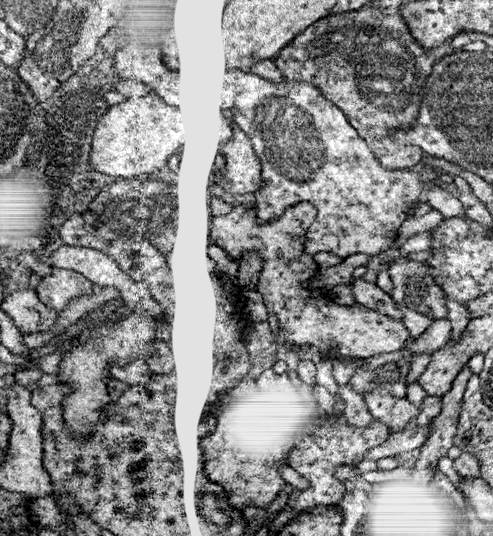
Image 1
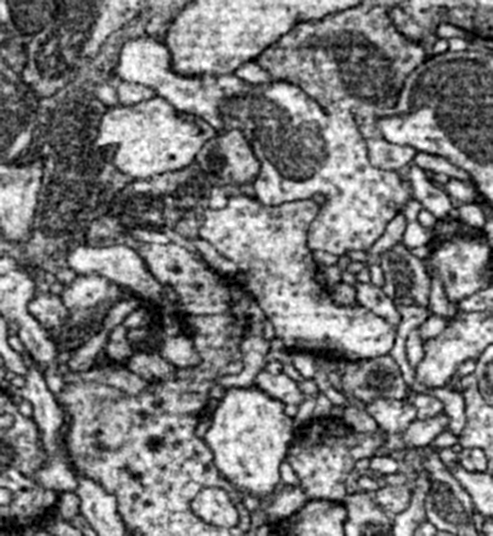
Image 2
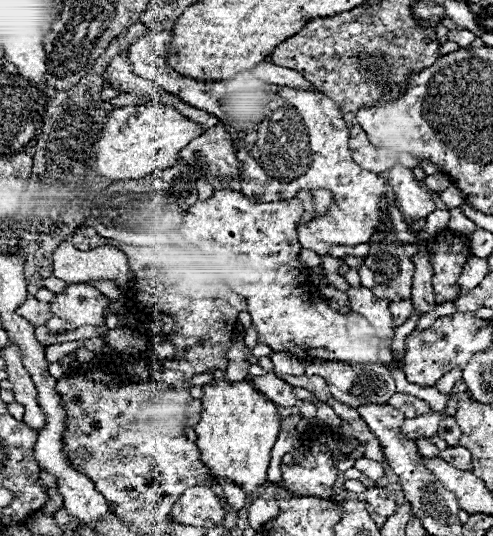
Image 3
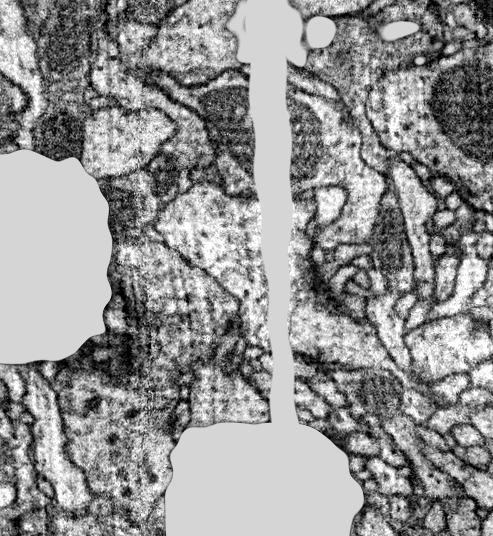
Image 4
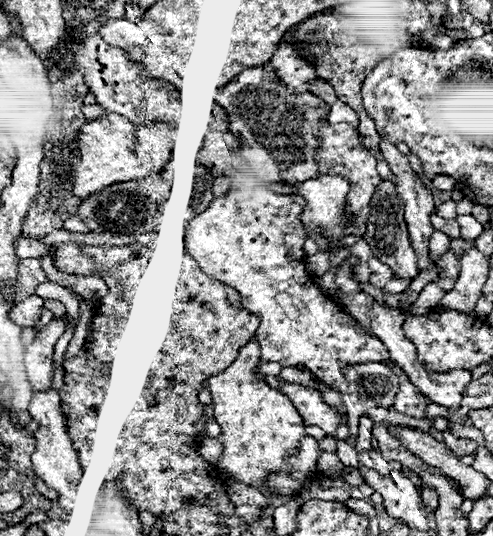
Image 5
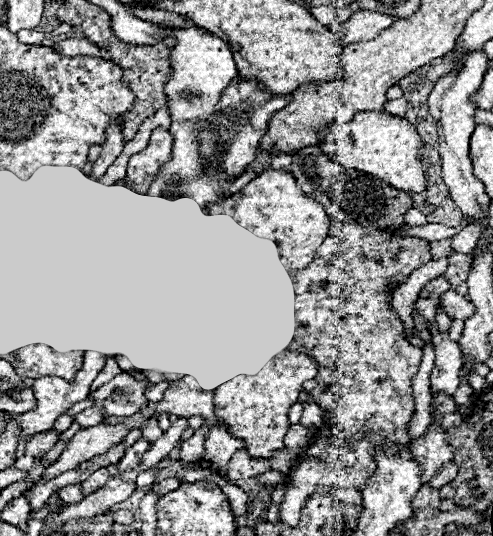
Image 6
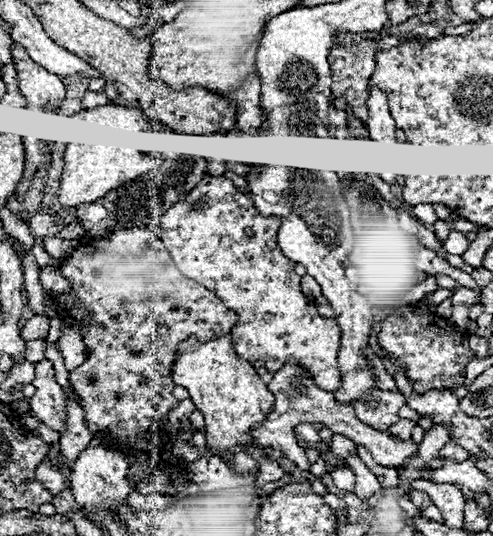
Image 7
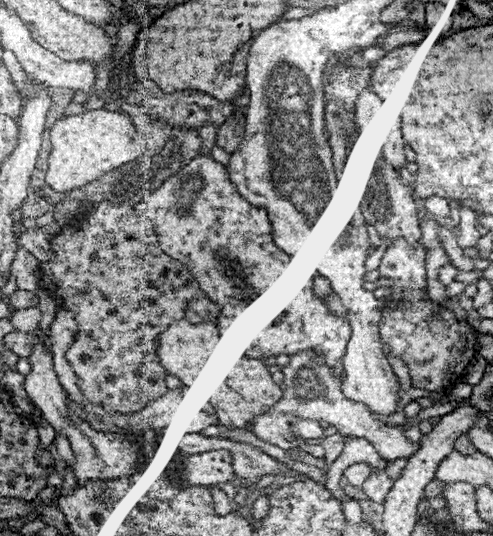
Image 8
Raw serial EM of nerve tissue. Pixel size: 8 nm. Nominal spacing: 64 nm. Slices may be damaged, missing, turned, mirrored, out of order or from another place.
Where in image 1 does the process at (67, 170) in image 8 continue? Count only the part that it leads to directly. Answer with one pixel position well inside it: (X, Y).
(137, 137)

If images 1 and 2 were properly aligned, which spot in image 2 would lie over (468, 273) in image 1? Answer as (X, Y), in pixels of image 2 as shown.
(456, 271)

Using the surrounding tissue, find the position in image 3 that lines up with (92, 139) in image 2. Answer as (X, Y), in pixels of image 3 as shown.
(104, 138)

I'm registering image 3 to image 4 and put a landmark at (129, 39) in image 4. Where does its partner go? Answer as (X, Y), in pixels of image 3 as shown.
(140, 40)

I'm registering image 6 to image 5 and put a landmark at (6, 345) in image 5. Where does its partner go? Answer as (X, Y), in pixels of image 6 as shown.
(480, 338)

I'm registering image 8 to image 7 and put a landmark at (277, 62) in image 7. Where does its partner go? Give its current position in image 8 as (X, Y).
(266, 72)

